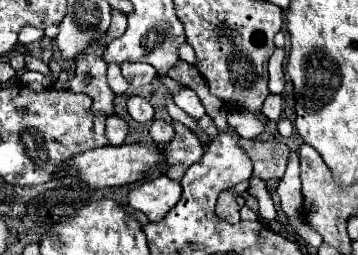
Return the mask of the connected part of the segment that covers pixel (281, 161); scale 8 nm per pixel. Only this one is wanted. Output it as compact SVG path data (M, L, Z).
M241 138L239 142L253 162L253 178L265 182L271 178L275 180L283 178L289 159L289 148L283 142L277 140L263 142L263 140L247 140L247 138Z

